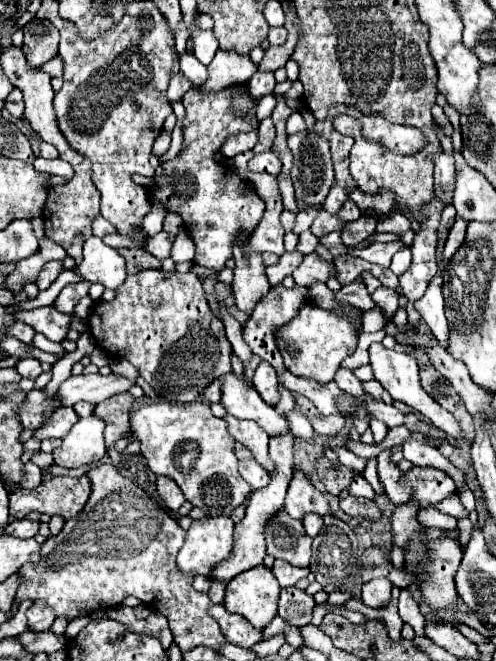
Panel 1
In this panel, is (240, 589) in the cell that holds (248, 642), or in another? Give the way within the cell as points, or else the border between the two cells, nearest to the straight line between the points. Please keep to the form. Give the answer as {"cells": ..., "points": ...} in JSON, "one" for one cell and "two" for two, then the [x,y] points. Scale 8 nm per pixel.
{"cells":"two","points":[[223,605],[228,612],[244,616],[254,628],[263,629]]}

